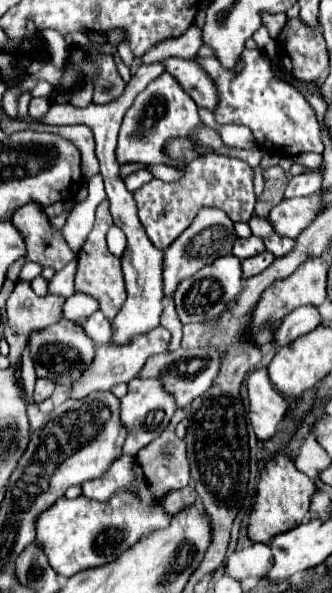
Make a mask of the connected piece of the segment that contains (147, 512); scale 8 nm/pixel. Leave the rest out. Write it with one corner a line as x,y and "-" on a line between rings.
169,424
159,438
147,444
135,456
135,492
119,488
109,500
95,502
89,498
59,498
43,518
37,522
37,540
43,542
43,550
49,564
59,576
73,576
81,570
99,568
113,562
125,550
135,546
143,536
171,524
171,514
163,508
163,500
169,492
181,490
189,482
189,460
185,442
177,438
175,424

